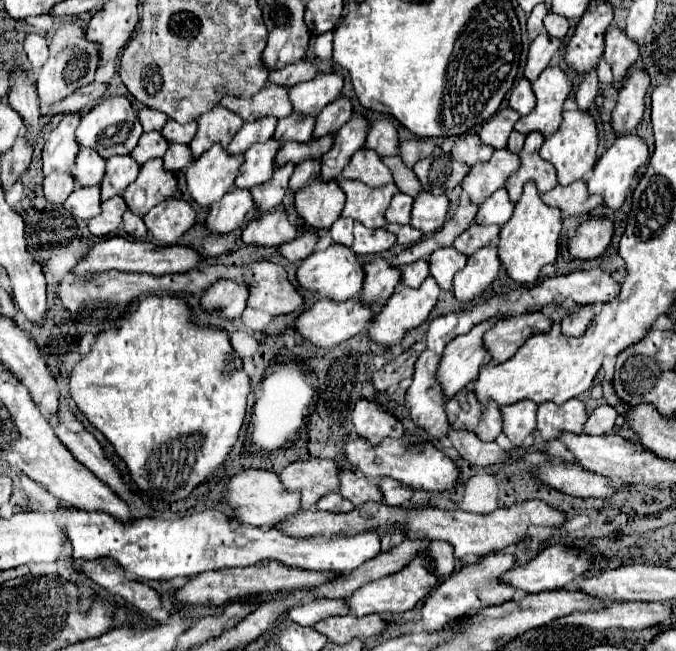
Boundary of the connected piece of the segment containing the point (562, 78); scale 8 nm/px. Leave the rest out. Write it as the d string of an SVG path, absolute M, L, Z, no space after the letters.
M553 66L543 70L543 74L531 84L531 88L537 104L527 116L517 120L515 130L521 134L541 132L543 136L551 136L561 124L563 102L571 92L571 82L559 66Z

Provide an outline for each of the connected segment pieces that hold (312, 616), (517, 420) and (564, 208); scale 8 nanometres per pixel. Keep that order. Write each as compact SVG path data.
M307 600L299 606L295 606L293 610L289 610L289 614L285 616L285 622L295 622L299 626L313 626L323 618L329 616L341 616L341 614L349 614L345 600Z
M521 400L517 404L501 408L503 414L503 434L511 440L513 448L521 448L523 440L535 430L537 404L531 400Z
M581 180L569 186L555 186L553 190L541 194L541 200L551 208L559 208L563 216L585 214L601 204L601 196L589 196L587 184Z

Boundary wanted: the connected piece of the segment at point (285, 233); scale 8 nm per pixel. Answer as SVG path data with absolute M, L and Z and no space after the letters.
M275 210L275 212L265 212L259 218L251 220L245 226L241 240L249 246L269 248L269 246L281 246L293 240L295 234L297 234L295 224L287 220L287 214Z

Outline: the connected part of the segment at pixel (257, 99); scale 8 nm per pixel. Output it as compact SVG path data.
M271 84L269 88L263 88L253 98L237 98L237 96L223 96L219 102L223 108L229 108L237 116L243 118L243 122L253 122L265 116L285 118L293 112L291 102L287 98L287 88Z

